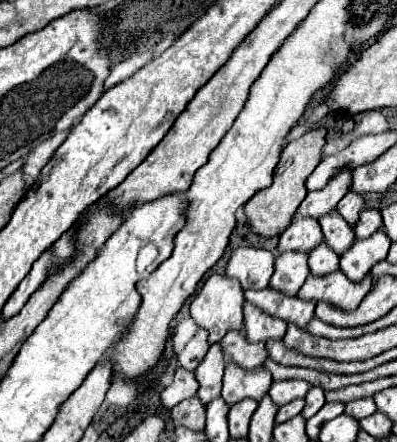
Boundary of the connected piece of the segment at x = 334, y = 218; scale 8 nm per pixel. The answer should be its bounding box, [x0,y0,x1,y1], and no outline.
[320,209,354,255]

